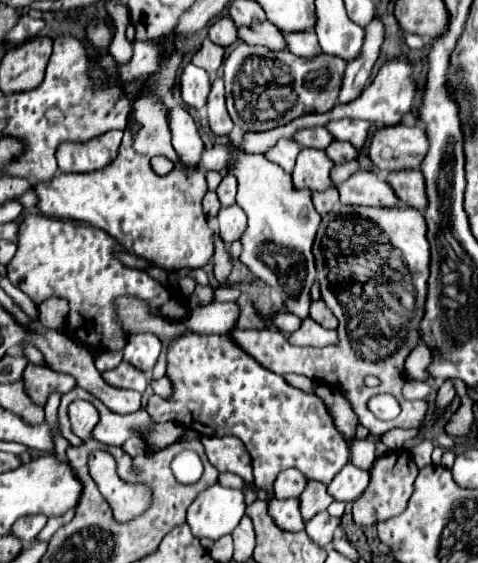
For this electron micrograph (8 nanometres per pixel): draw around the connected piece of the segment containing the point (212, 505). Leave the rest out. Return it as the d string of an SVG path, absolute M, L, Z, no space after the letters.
M216 483L202 491L188 507L186 523L190 525L194 537L208 537L216 541L222 535L232 533L244 511L244 493L240 489L226 489Z

